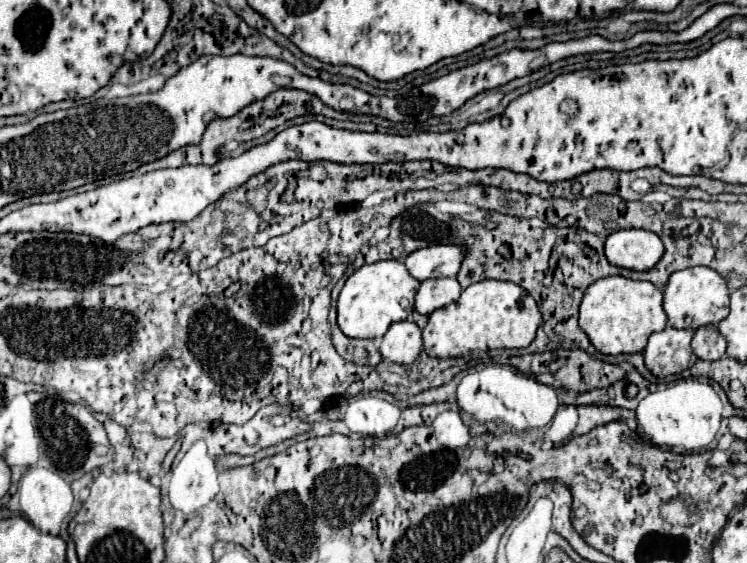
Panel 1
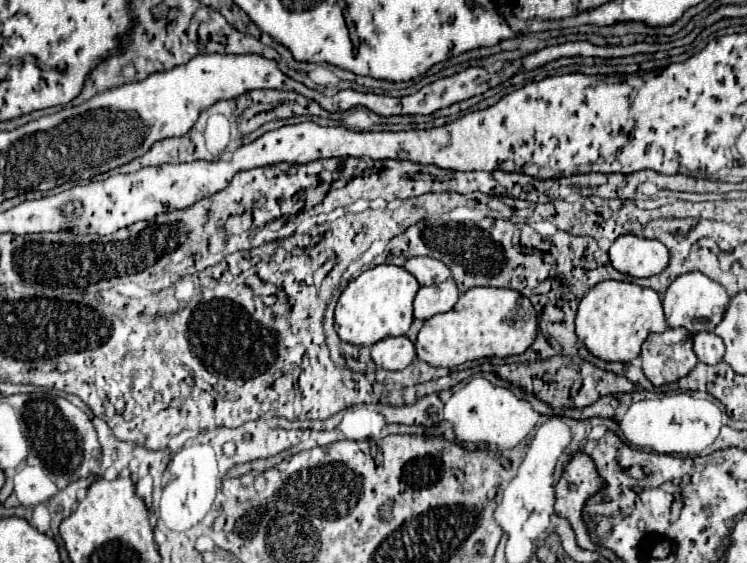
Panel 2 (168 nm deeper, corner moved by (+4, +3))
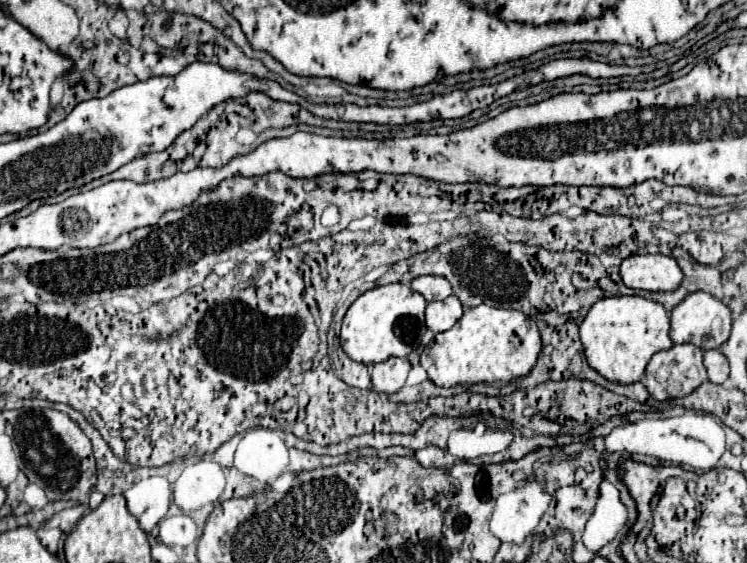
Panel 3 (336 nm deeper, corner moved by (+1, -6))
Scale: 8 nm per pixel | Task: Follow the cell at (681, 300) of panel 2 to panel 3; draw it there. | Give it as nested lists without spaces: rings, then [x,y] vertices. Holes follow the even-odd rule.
[[[705,291],[689,293],[677,307],[671,311],[671,339],[673,343],[693,343],[705,349],[717,349],[729,339],[731,331],[731,309],[721,303],[717,297]]]

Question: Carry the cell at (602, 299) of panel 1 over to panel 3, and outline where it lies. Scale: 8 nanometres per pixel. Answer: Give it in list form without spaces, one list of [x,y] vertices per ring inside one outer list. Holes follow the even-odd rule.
[[[617,295],[599,299],[583,319],[579,333],[587,363],[605,379],[619,383],[639,381],[649,359],[657,351],[669,349],[673,345],[673,341],[669,339],[667,309],[661,303],[639,295]]]

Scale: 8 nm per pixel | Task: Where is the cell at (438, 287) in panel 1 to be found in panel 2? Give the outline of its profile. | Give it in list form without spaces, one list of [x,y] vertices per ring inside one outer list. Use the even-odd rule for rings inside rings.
[[[452,278],[438,286],[422,286],[414,300],[414,316],[418,320],[428,320],[436,314],[448,312],[458,302],[460,290]]]

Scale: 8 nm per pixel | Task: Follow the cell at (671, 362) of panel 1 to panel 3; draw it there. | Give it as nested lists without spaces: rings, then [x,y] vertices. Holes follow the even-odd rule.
[[[683,343],[683,345],[673,345],[671,349],[655,353],[645,369],[643,383],[657,401],[667,401],[667,399],[677,399],[691,393],[705,379],[707,379],[707,373],[703,367],[703,351],[691,343]]]

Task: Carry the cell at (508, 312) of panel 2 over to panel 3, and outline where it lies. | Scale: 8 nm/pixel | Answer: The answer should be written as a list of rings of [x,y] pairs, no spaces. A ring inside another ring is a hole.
[[[477,305],[467,309],[463,317],[453,325],[453,329],[437,333],[423,350],[421,365],[427,369],[429,379],[441,387],[453,387],[457,383],[477,383],[477,381],[511,381],[515,377],[527,375],[541,353],[541,335],[535,321],[515,309],[497,309],[489,305]]]

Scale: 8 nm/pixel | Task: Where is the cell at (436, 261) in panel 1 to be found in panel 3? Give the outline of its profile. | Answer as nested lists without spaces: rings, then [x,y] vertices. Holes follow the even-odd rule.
[[[421,275],[421,277],[415,277],[411,281],[411,289],[421,293],[427,301],[437,301],[437,299],[445,299],[449,297],[453,291],[451,291],[451,285],[445,277],[437,277],[437,275]]]

